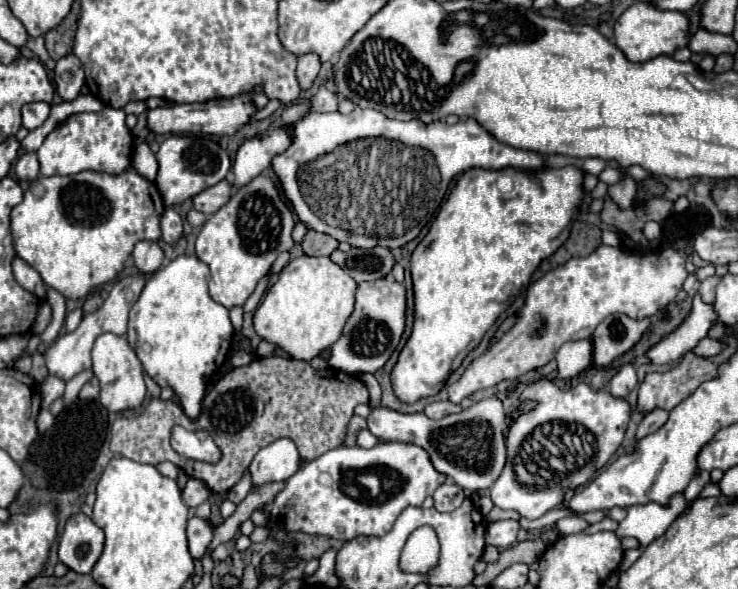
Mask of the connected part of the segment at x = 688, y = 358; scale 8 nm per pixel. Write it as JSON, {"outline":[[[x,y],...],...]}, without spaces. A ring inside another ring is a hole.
{"outline":[[[687,353],[673,369],[669,371],[663,371],[663,373],[649,373],[643,383],[639,385],[639,397],[637,397],[637,411],[641,415],[647,415],[651,413],[653,409],[665,409],[665,411],[671,411],[673,407],[677,407],[685,397],[693,395],[695,389],[705,383],[705,381],[711,381],[713,377],[717,377],[717,369],[719,365],[711,363],[707,357],[699,357],[695,353]]]}

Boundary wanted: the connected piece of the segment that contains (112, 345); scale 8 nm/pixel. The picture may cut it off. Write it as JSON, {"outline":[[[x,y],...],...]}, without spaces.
{"outline":[[[103,333],[97,337],[93,345],[93,373],[99,379],[101,385],[101,405],[109,409],[109,413],[121,413],[127,409],[137,409],[145,401],[145,381],[143,381],[143,367],[135,355],[135,351],[129,347],[125,337]]]}

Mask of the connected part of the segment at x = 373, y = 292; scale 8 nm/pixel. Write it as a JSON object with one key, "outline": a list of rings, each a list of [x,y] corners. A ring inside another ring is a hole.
{"outline":[[[377,279],[371,283],[359,283],[355,295],[355,311],[351,313],[343,335],[331,347],[329,365],[333,369],[359,375],[359,373],[375,373],[381,369],[395,347],[405,329],[405,287],[393,279]]]}

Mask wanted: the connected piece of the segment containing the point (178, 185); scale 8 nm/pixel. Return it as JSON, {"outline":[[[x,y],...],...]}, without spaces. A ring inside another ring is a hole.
{"outline":[[[171,135],[167,137],[157,151],[157,187],[165,199],[167,207],[181,205],[187,199],[193,199],[197,193],[213,187],[223,181],[231,169],[229,155],[219,147],[219,143],[205,137],[189,137],[189,135]]]}

